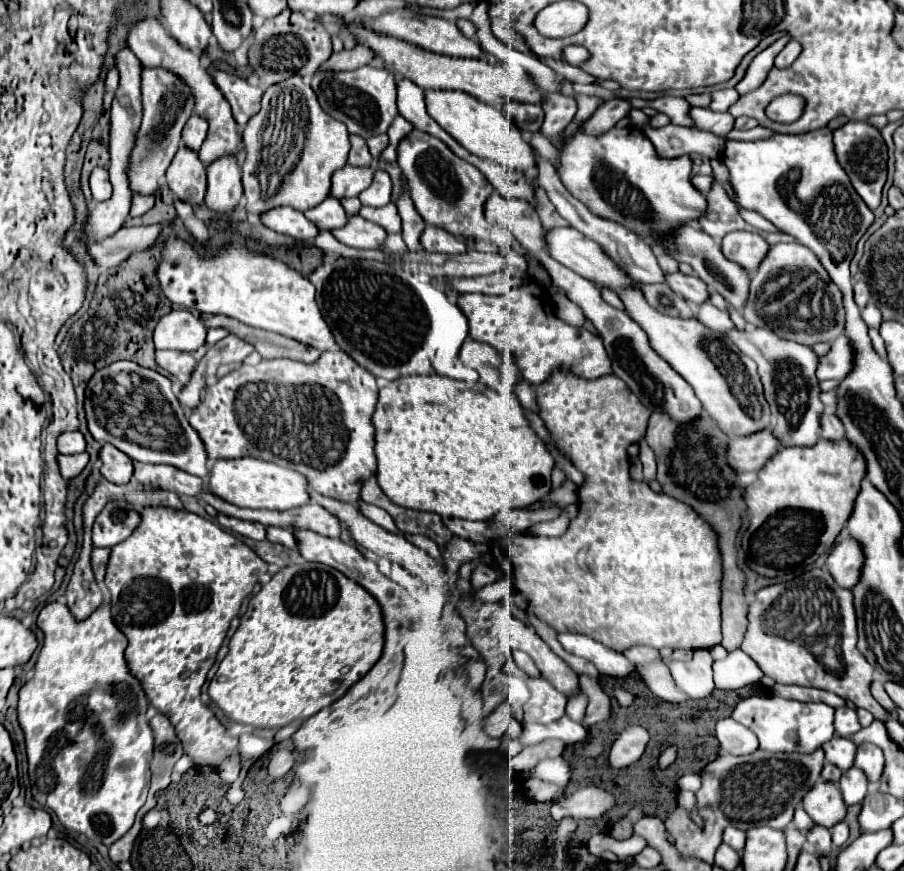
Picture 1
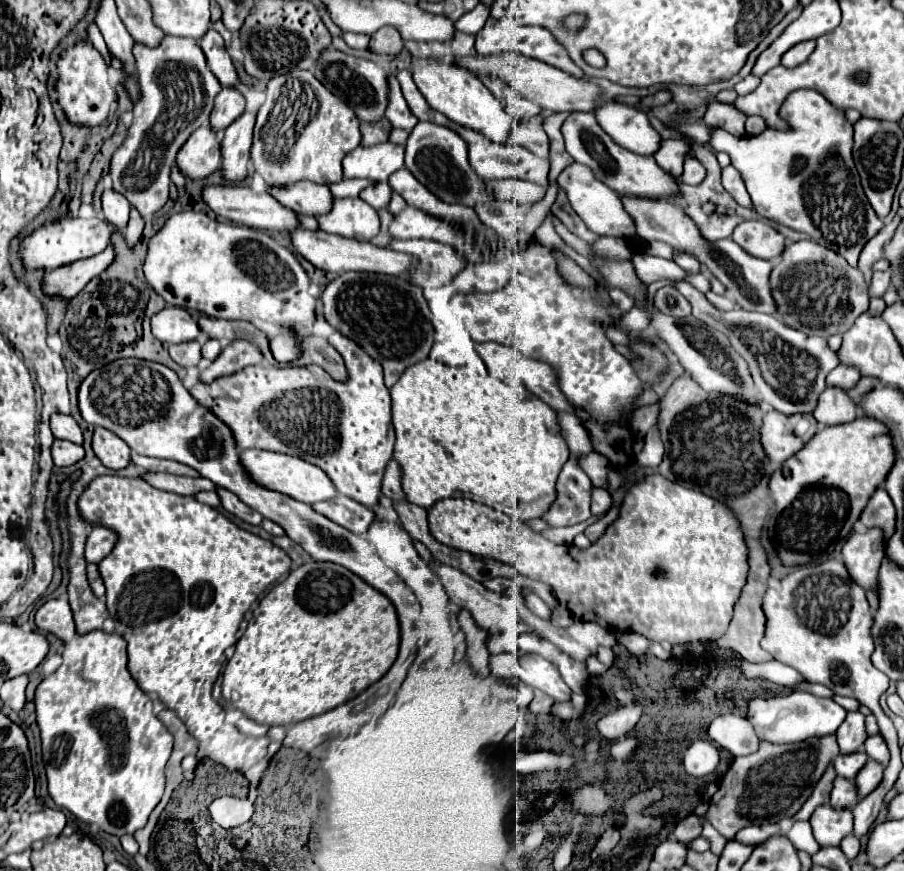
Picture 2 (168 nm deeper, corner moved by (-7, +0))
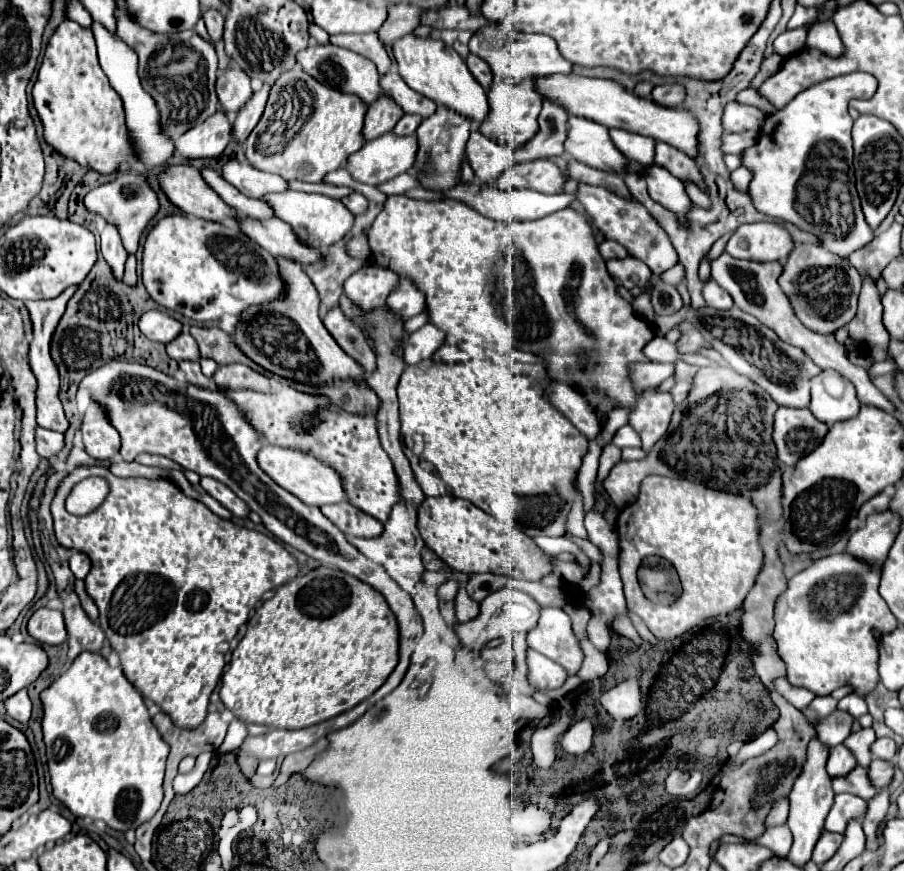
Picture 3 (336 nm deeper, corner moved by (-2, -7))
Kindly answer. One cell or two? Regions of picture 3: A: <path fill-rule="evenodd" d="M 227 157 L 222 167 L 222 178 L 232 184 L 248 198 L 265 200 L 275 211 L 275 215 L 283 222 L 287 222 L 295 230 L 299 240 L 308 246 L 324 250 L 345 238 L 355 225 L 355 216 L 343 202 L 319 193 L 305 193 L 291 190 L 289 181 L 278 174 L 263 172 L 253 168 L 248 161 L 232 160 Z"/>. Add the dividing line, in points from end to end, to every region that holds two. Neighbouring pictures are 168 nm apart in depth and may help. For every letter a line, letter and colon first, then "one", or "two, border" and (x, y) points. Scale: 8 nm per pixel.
A: two, border (290, 189), (270, 193), (264, 199)

